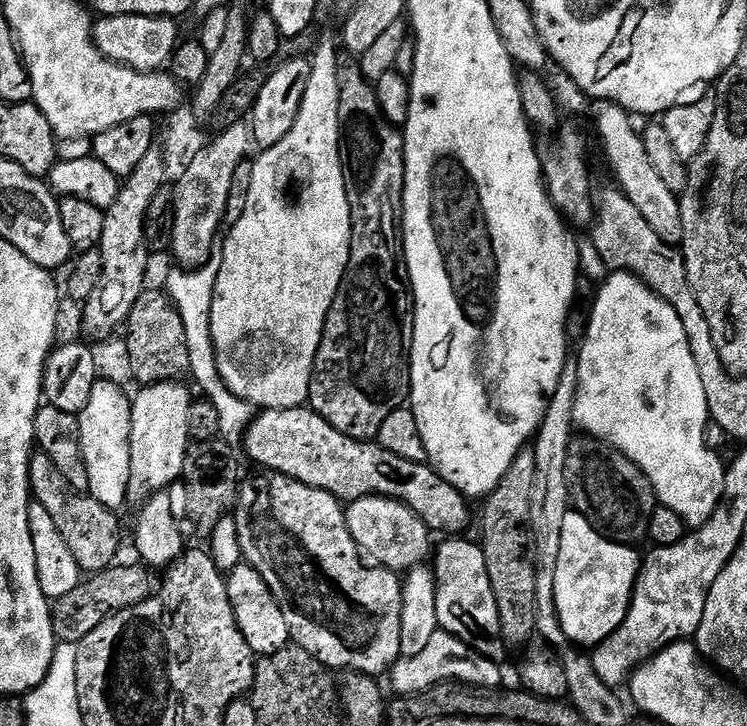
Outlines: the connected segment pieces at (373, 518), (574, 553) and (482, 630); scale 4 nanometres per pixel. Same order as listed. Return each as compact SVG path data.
M367 496L351 501L347 505L346 515L354 542L365 557L373 556L377 565L393 570L411 570L429 559L430 529L418 514L414 514L414 510L401 504L399 500L389 500L387 496Z
M586 521L588 534L572 534L570 528L558 530L560 549L554 561L556 617L566 638L584 650L595 649L623 626L642 567L641 553L636 553L635 547L615 542L603 533L594 534L591 524Z
M461 537L448 538L432 560L436 578L435 614L441 631L459 638L480 655L497 664L502 664L510 650L501 634L501 618L497 598L490 582L489 568L483 549Z

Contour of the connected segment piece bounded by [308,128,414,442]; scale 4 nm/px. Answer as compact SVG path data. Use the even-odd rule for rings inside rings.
M384 128L381 132L364 132L360 136L364 152L369 156L368 164L372 173L368 185L360 192L364 212L376 223L376 228L364 232L365 240L353 239L352 253L348 259L348 271L340 284L332 308L324 323L324 337L318 346L318 354L312 371L308 391L308 404L334 430L355 440L372 442L379 437L382 422L390 418L395 408L409 399L412 387L410 371L410 344L406 333L414 319L414 297L406 283L406 268L402 263L402 252L398 247L398 224L392 221L392 211L397 211L404 191L404 137L399 131Z

